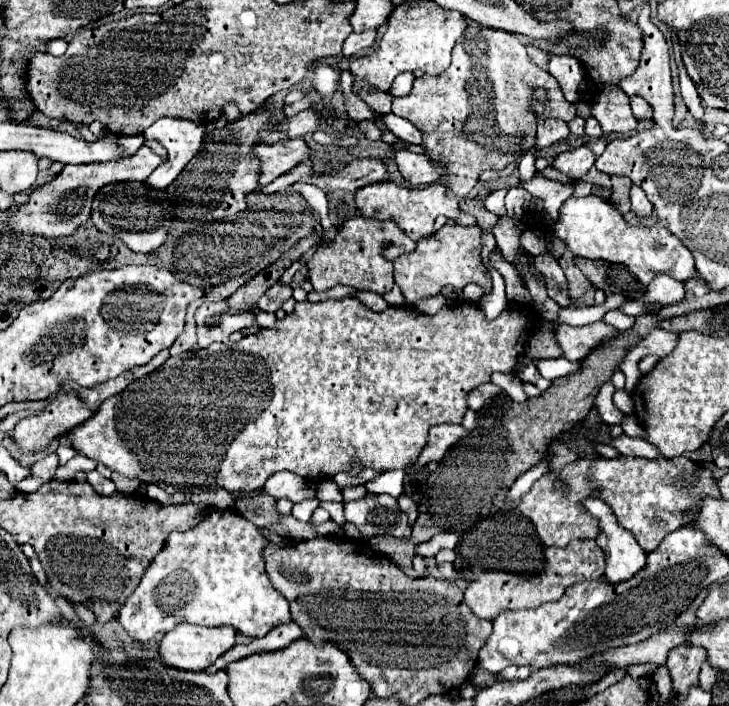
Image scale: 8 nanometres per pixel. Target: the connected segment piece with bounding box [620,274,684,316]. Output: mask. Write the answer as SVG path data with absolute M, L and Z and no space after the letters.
M662 274L650 282L650 286L642 298L622 304L620 310L628 316L640 316L640 314L646 314L654 304L668 306L668 304L680 302L682 298L684 298L684 284Z

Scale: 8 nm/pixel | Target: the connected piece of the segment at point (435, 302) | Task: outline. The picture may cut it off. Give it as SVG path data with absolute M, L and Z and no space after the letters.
M438 294L438 296L434 296L434 298L430 298L430 302L428 302L428 306L420 306L420 310L424 312L424 314L436 314L440 308L444 308L446 306L446 298L442 296L442 294Z

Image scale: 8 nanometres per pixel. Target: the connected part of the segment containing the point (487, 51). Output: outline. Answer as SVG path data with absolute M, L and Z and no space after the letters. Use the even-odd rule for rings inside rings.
M470 24L456 42L452 50L452 64L440 76L422 76L414 80L414 88L404 98L394 98L392 112L400 118L410 120L424 134L424 148L432 154L432 162L448 162L448 170L444 172L444 182L456 196L466 196L474 184L478 182L478 174L484 170L502 170L508 164L522 158L528 150L532 150L536 138L536 120L542 118L560 118L564 122L576 116L576 108L564 98L558 82L542 68L534 66L524 46L504 30L484 28L478 24ZM542 86L548 90L548 106L542 106L532 96L532 88ZM528 106L534 106L536 114L528 112Z

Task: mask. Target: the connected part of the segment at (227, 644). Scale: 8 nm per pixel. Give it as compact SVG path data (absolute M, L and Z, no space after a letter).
M178 624L174 630L170 630L162 642L160 642L160 658L164 664L180 670L204 670L214 660L218 660L224 652L228 652L236 642L236 630L234 628L208 628L208 626L194 626L194 624Z

